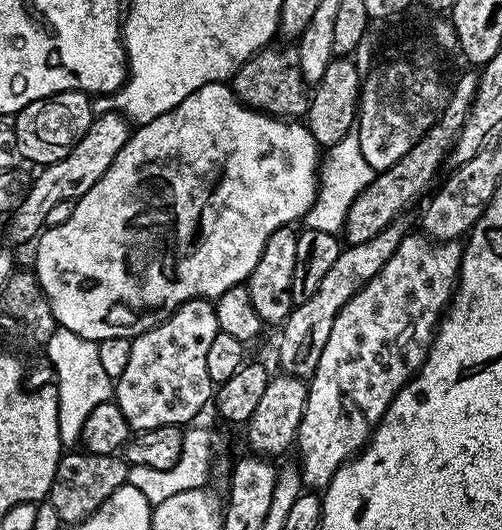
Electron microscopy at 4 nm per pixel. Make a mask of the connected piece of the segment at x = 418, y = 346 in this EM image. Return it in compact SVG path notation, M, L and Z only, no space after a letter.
M409 234L402 238L402 242L398 246L395 254L387 260L387 262L378 270L378 274L374 274L370 278L370 282L366 282L366 286L362 286L354 294L354 298L350 298L350 302L346 302L346 306L342 306L342 310L338 314L338 318L334 318L334 327L330 329L330 338L326 338L326 346L322 349L322 358L318 358L318 366L314 370L314 374L307 381L308 397L304 403L304 413L302 414L302 422L296 431L295 451L300 451L300 461L298 467L300 477L304 480L305 489L323 490L328 487L330 481L334 478L336 471L344 465L345 462L351 460L365 444L372 438L372 431L376 429L381 418L386 414L386 410L390 406L390 402L398 394L398 390L402 390L402 386L406 386L409 380L419 372L420 367L424 365L424 360L428 356L428 351L432 345L432 338L436 335L436 326L440 323L441 316L444 315L453 292L456 291L458 277L460 274L460 254L462 244L460 240L434 240L431 236L423 234Z

